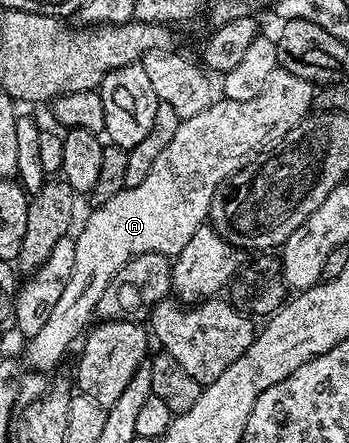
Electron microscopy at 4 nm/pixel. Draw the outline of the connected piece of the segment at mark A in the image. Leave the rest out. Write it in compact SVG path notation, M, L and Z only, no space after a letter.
M277 69L268 83L267 91L258 97L250 97L250 101L230 101L220 97L212 102L210 109L202 109L198 117L181 119L178 133L174 133L174 141L170 141L170 145L166 145L166 149L158 153L158 161L154 161L150 173L146 173L146 181L142 181L142 185L125 187L123 191L114 193L110 201L99 204L95 208L96 212L85 221L80 235L75 236L74 269L70 272L70 281L66 281L66 289L62 289L62 297L58 297L58 302L50 313L50 321L46 321L41 331L34 333L34 337L23 344L23 362L28 362L36 371L50 371L58 366L63 361L64 354L71 349L72 342L76 338L79 340L89 330L96 315L98 297L102 297L106 285L110 285L113 277L134 256L162 253L175 257L179 251L186 249L186 241L194 237L199 227L205 226L212 198L220 184L276 145L271 143L276 143L279 139L280 142L287 140L288 134L301 121L307 119L313 110L313 94L313 83L302 81L302 77L294 77L283 69Z

